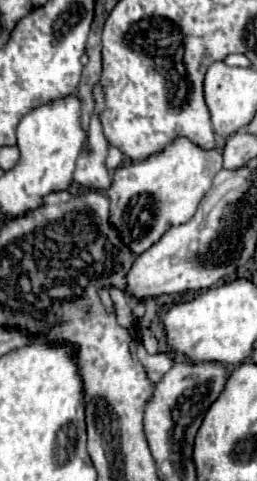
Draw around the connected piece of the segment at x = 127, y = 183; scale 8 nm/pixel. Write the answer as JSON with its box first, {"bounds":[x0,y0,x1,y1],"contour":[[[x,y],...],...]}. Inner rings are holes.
{"bounds":[108,137,222,255],"contour":[[[178,137],[162,151],[148,155],[144,161],[136,161],[118,167],[108,189],[112,201],[112,225],[120,231],[124,243],[134,255],[150,249],[170,227],[186,223],[210,189],[214,175],[222,169],[220,149],[202,149],[188,137]]]}

